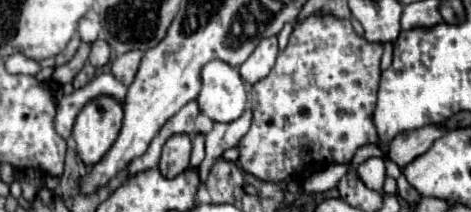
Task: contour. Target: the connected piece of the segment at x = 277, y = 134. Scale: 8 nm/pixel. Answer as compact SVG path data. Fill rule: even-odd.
M308 19L308 23L300 23L300 27L294 25L288 47L278 55L270 75L250 87L254 119L250 131L238 143L238 167L244 167L244 171L258 179L280 183L290 181L294 171L298 175L310 175L310 161L314 169L330 163L350 163L358 147L378 143L372 113L380 81L380 57L382 45L368 43L352 29L348 19Z

